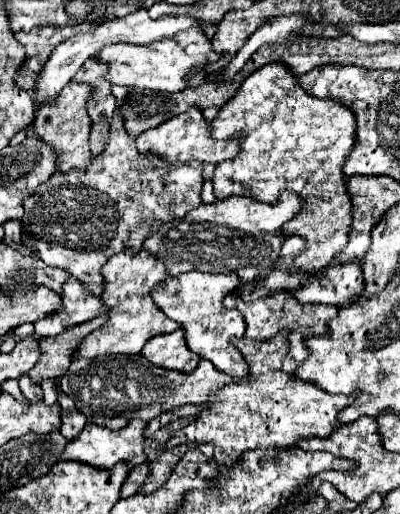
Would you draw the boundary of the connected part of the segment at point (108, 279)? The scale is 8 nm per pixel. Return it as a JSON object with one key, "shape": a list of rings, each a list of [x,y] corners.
{"shape":[[[126,250],[120,254],[114,254],[104,266],[102,266],[102,276],[104,276],[104,290],[100,294],[100,300],[104,306],[108,306],[108,322],[102,328],[96,328],[90,332],[82,344],[76,348],[72,354],[74,358],[88,358],[94,360],[98,356],[118,356],[118,354],[140,354],[144,344],[154,338],[156,334],[166,334],[178,330],[178,324],[174,324],[170,318],[164,316],[164,312],[152,302],[150,298],[150,288],[166,278],[164,264],[154,262],[154,256],[150,258],[144,252],[134,252]]]}

